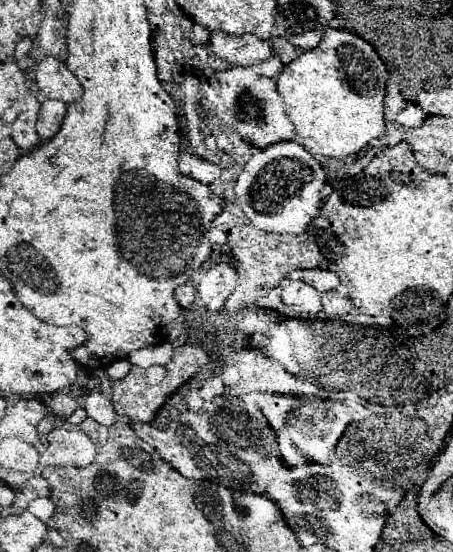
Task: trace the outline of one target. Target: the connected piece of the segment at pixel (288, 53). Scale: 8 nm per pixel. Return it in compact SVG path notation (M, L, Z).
M282 37L272 39L272 47L274 47L274 51L282 57L284 63L290 63L290 61L294 61L294 59L300 55L300 49L294 47L290 41L286 41L286 39L282 39Z

